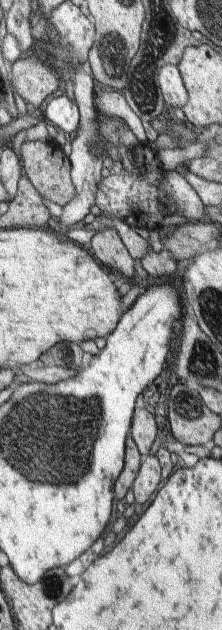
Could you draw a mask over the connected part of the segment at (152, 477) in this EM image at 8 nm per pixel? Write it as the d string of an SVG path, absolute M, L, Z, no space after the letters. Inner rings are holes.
M143 455L132 489L136 503L147 503L163 483L162 469L156 455Z

